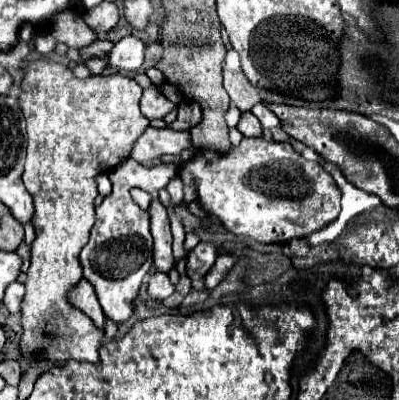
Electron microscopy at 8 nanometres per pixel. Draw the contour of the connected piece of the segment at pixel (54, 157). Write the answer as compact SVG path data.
M38 58L38 60L32 60L26 64L24 68L24 78L22 78L22 84L20 84L22 92L18 96L18 106L26 118L26 132L28 132L28 158L26 158L26 168L24 168L24 186L26 190L32 194L34 198L34 218L32 218L32 224L34 224L34 230L36 230L36 240L32 242L32 258L30 258L30 270L27 271L26 276L26 296L24 296L24 302L22 302L22 328L24 328L24 334L22 334L22 340L20 340L20 350L24 356L32 358L32 360L38 360L40 356L44 356L46 360L58 360L58 362L66 362L66 360L86 360L86 362L98 362L98 348L102 346L102 338L104 338L104 332L100 328L94 326L94 322L78 308L74 308L70 302L68 302L68 292L72 290L72 286L76 286L76 282L82 278L82 266L78 262L78 250L82 250L82 246L88 242L88 236L90 236L90 230L94 226L94 198L98 196L98 190L96 190L96 176L102 174L102 172L110 172L112 168L116 168L118 164L122 164L130 152L132 152L132 146L134 142L140 138L140 134L148 128L148 120L146 116L142 116L140 108L138 108L138 102L140 102L140 96L142 96L142 88L136 84L136 80L132 80L130 76L126 74L98 74L98 76L88 76L88 78L76 78L72 74L72 70L68 66L62 66L54 60L48 60L48 58Z

